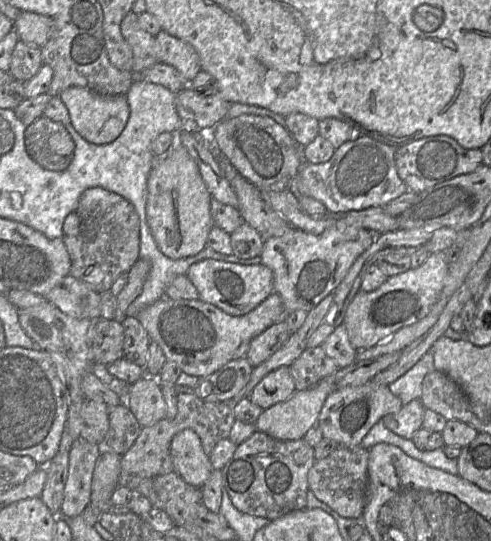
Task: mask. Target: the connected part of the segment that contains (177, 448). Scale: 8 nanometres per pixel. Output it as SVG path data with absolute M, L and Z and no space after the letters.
M191 429L175 434L170 444L174 472L186 483L201 488L213 471L199 436Z

